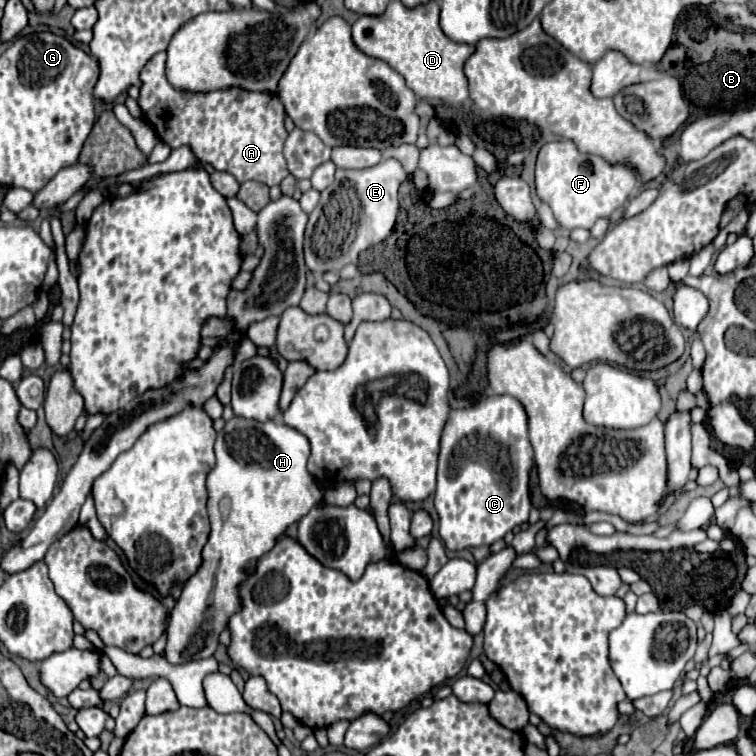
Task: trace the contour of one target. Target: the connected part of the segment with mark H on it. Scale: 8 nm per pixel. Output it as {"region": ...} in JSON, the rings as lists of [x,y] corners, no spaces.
{"region":[[[232,417],[230,421],[226,421],[216,439],[216,467],[208,475],[208,513],[212,531],[202,551],[204,563],[200,571],[192,579],[188,579],[180,599],[174,605],[166,643],[168,663],[178,665],[214,655],[220,631],[228,627],[228,617],[240,609],[238,585],[244,581],[246,573],[254,569],[256,561],[274,547],[274,543],[280,535],[284,535],[290,523],[300,521],[316,503],[322,501],[322,485],[316,483],[316,479],[312,479],[312,475],[308,473],[306,459],[308,439],[304,439],[300,431],[292,431],[292,427],[284,427],[284,423],[258,423],[242,417]]]}

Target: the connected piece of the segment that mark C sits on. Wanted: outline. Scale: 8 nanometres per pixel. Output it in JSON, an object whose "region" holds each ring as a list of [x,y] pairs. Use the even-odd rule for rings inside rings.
{"region":[[[492,395],[476,407],[450,411],[440,443],[438,483],[434,507],[440,519],[440,539],[450,551],[462,551],[500,541],[516,525],[528,521],[532,503],[528,495],[528,475],[534,465],[534,451],[528,441],[528,415],[524,405],[510,395]]]}

